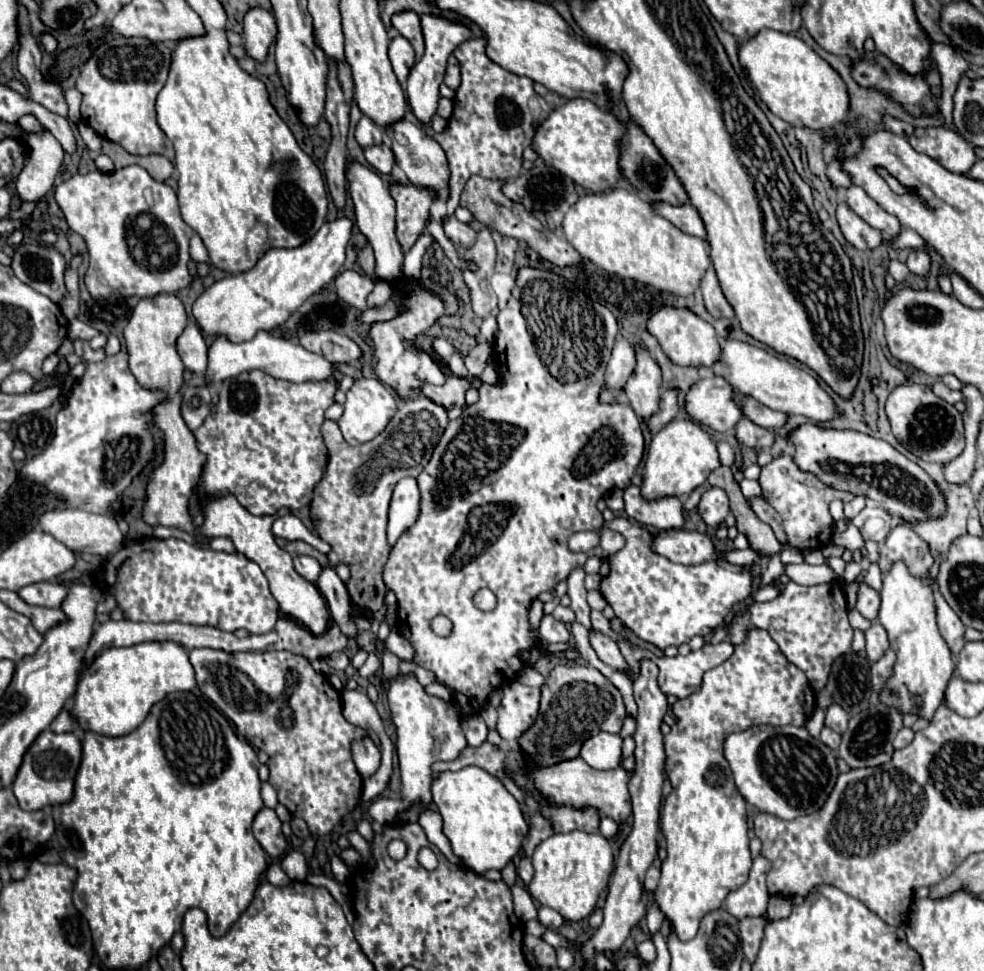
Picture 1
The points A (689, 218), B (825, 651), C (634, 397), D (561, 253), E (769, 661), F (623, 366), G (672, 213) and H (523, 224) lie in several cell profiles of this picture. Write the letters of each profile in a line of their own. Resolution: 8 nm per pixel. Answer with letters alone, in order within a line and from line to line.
A G
B
C
D H
E
F

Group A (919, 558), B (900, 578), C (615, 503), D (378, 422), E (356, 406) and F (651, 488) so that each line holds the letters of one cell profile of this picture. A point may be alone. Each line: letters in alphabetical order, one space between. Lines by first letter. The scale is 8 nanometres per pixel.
A
B
C
D E
F

